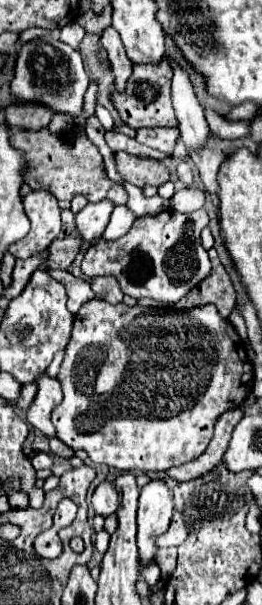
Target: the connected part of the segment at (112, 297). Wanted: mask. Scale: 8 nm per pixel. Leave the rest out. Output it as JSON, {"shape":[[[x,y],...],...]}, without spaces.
{"shape":[[[96,277],[92,281],[92,291],[94,291],[96,299],[112,303],[112,305],[122,303],[122,299],[124,299],[124,293],[120,291],[118,283],[114,281],[114,277]]]}

